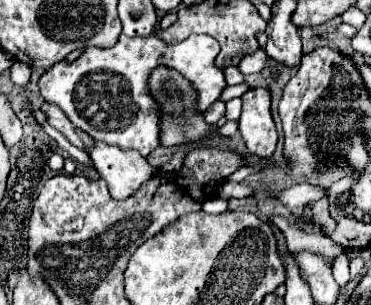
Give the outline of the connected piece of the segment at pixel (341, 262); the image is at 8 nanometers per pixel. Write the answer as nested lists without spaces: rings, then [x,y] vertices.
[[[345,253],[335,257],[335,265],[333,265],[333,277],[337,281],[339,287],[345,287],[349,281],[349,261],[345,257]]]

